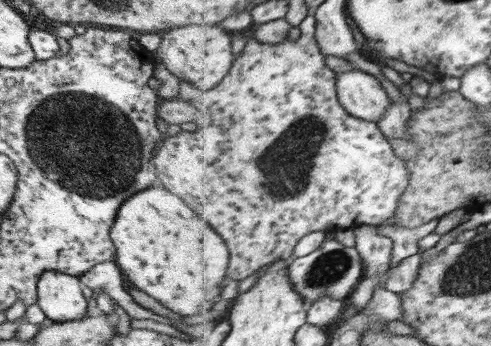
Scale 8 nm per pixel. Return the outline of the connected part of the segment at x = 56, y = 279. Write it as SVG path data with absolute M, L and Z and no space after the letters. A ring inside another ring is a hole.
M43 271L36 281L36 302L49 320L68 322L87 316L86 293L78 277Z

